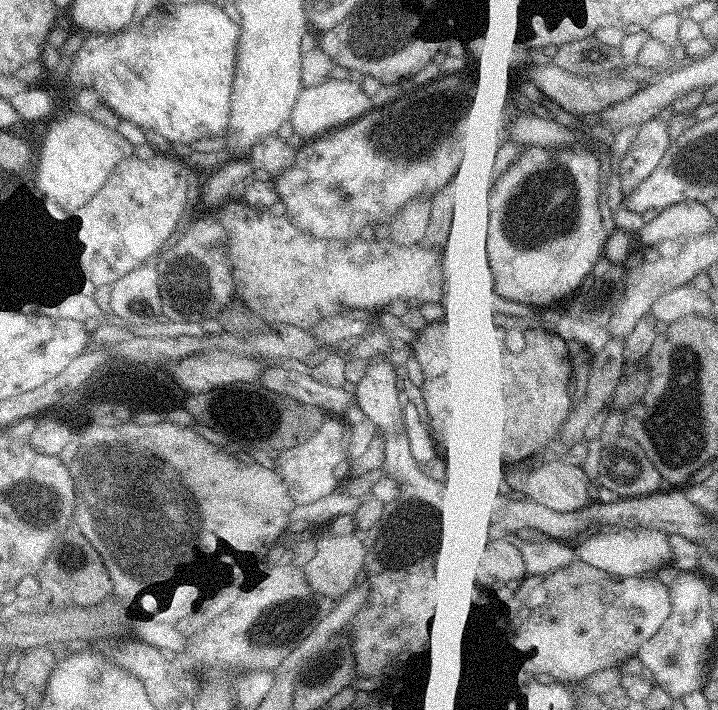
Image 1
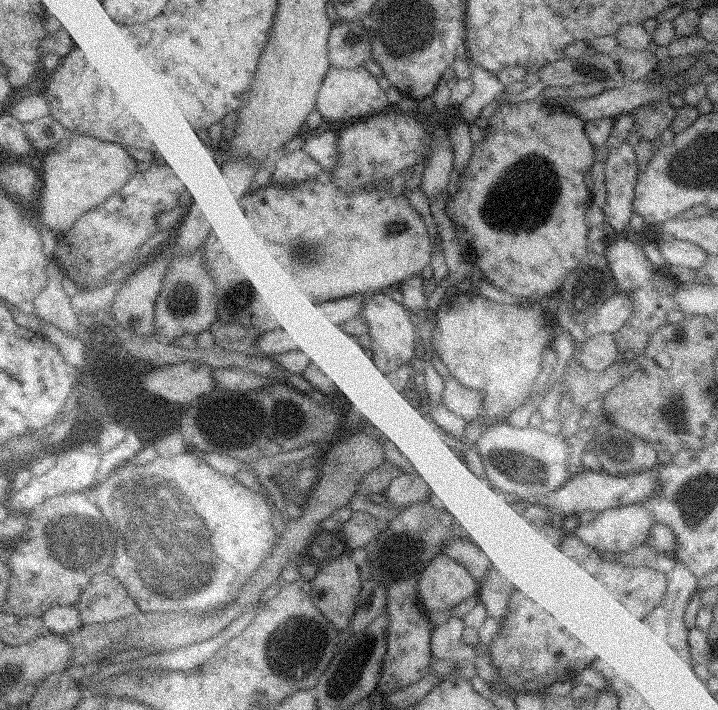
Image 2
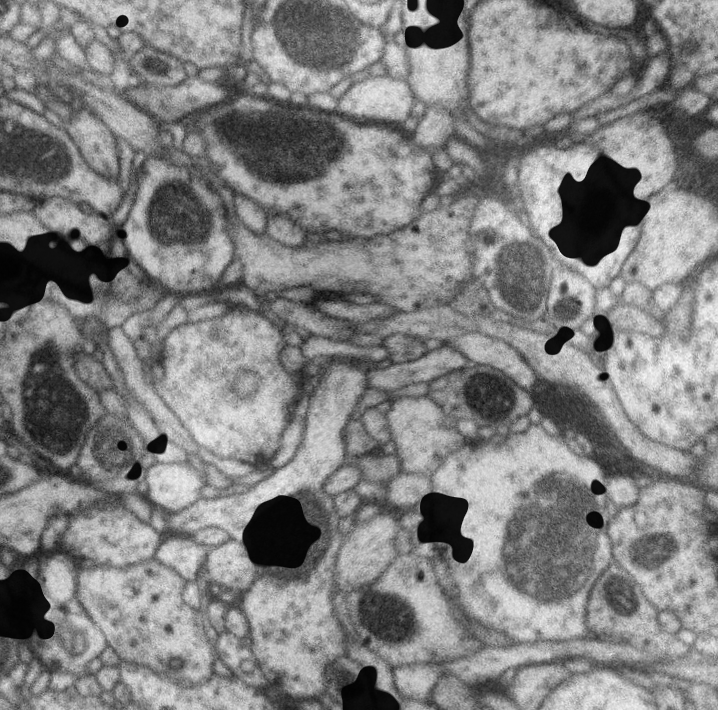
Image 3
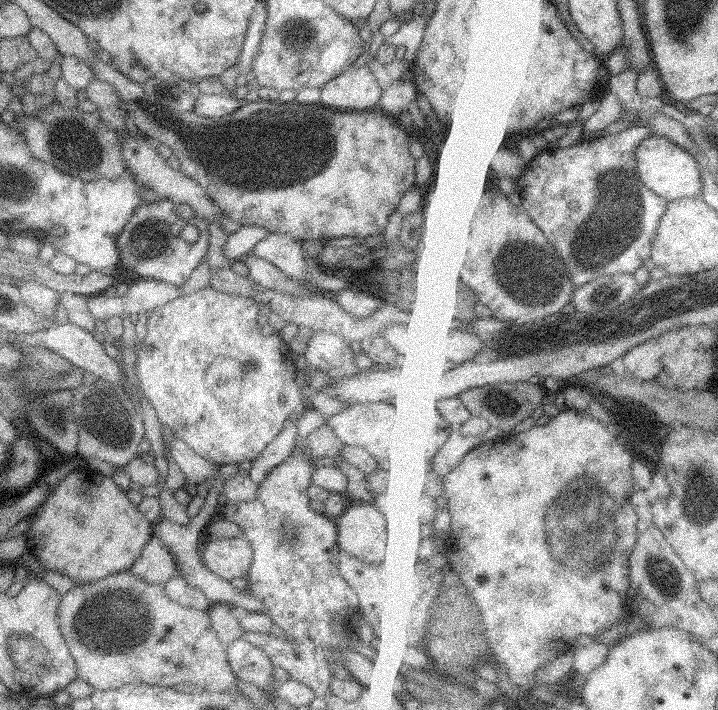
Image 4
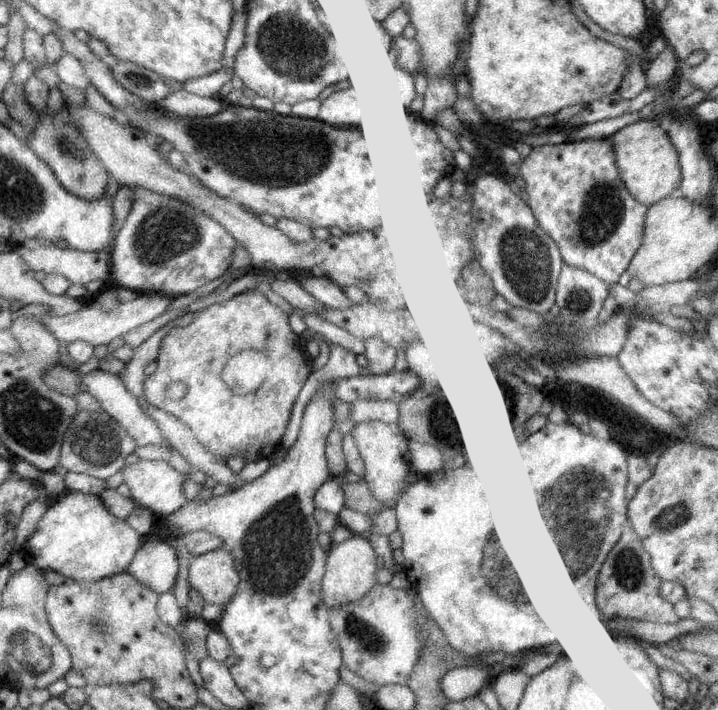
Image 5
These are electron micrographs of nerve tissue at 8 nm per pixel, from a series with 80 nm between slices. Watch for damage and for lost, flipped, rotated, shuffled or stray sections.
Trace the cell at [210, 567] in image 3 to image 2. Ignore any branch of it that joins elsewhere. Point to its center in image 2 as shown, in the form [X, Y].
[443, 584]

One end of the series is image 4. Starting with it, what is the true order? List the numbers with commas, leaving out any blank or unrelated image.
4, 5, 3, 1, 2

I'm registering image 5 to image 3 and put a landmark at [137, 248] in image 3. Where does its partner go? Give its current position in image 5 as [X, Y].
[127, 274]

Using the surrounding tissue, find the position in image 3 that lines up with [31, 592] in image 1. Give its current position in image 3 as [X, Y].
[665, 630]

